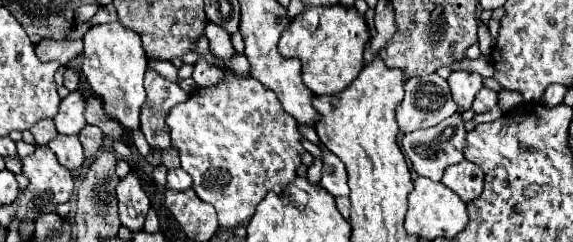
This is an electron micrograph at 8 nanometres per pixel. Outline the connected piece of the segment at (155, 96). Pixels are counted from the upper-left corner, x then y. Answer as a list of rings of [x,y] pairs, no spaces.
[[[146,70],[144,76],[144,87],[148,92],[148,98],[142,106],[142,122],[140,122],[140,130],[144,132],[148,144],[153,149],[160,151],[171,146],[170,134],[168,134],[168,126],[164,126],[166,116],[170,114],[170,110],[184,102],[188,98],[188,94],[174,82],[162,78],[156,70]]]

